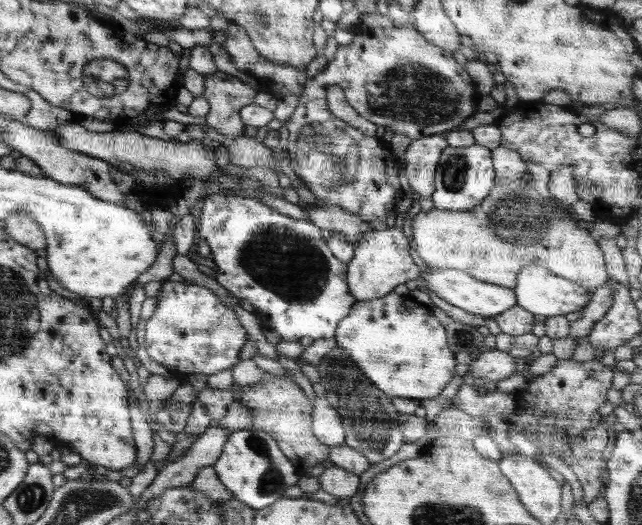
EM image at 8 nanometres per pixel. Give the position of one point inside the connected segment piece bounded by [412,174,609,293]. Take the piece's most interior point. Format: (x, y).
(492, 242)

